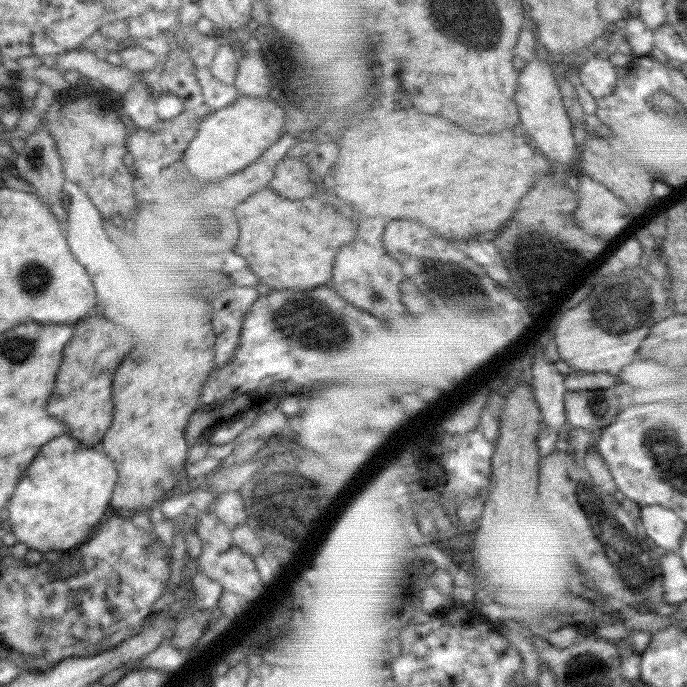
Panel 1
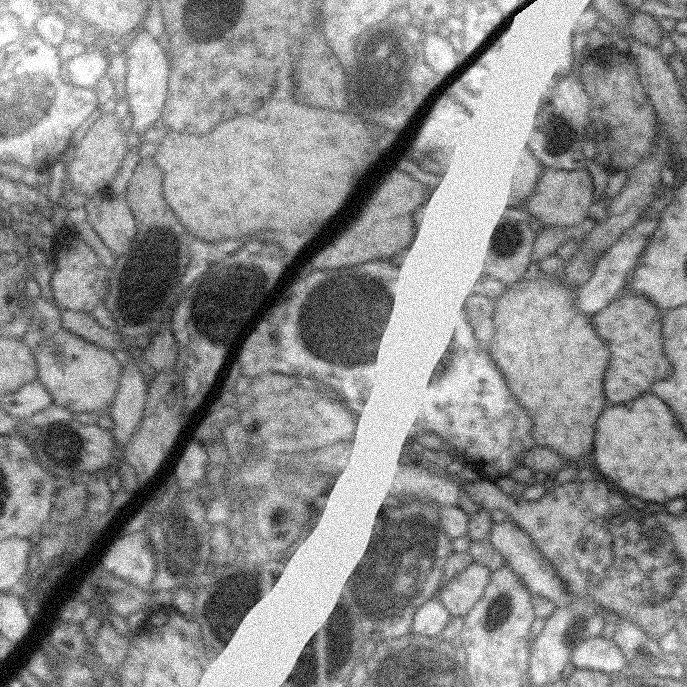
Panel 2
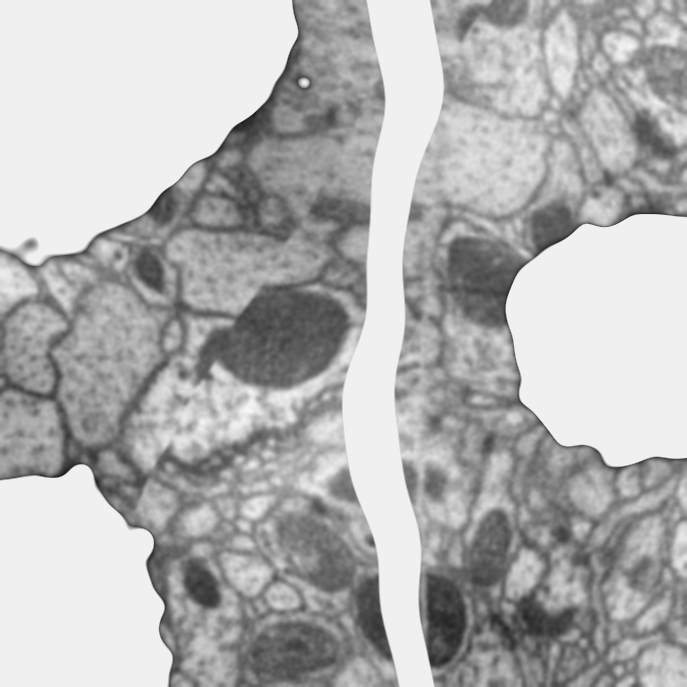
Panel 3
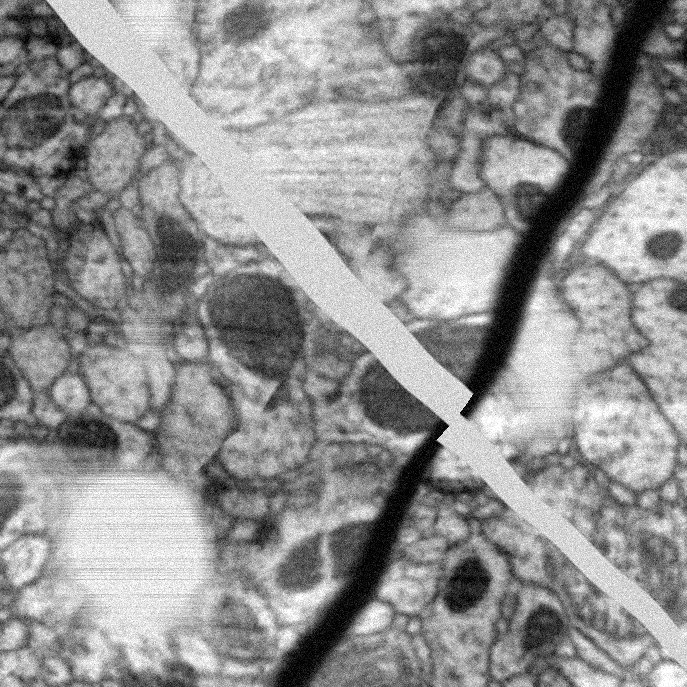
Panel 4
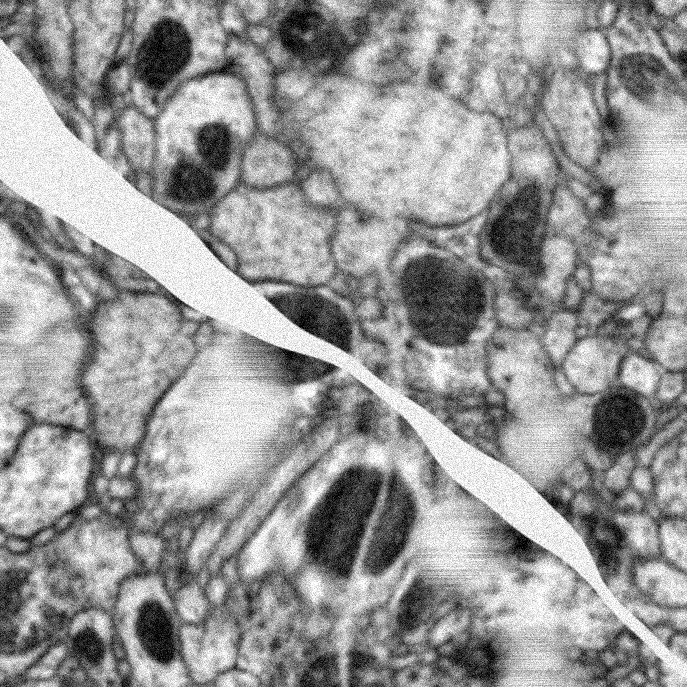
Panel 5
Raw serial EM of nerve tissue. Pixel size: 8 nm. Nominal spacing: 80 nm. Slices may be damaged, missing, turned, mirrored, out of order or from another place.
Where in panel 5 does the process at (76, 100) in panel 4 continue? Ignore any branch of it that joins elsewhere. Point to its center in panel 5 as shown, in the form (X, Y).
(592, 48)

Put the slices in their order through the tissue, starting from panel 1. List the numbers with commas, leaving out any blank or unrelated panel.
1, 2, 3, 4, 5

